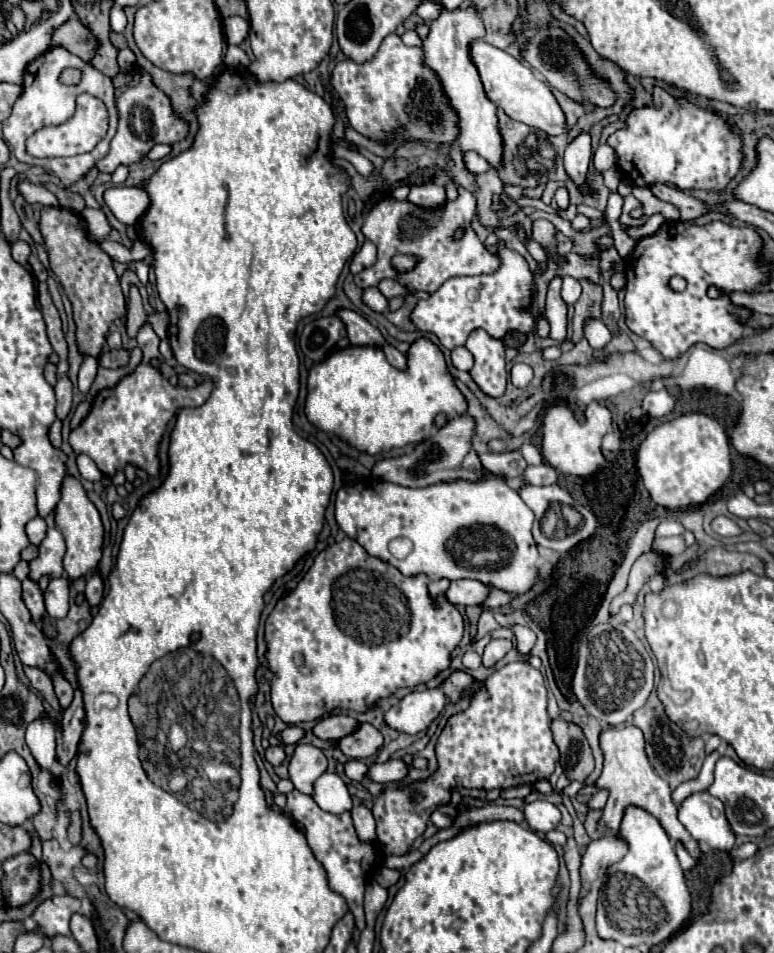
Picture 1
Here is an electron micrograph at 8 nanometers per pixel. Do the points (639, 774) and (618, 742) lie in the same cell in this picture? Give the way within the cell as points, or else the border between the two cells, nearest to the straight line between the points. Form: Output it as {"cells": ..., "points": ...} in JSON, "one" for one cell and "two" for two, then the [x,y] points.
{"cells":"one","points":[[630,755]]}

